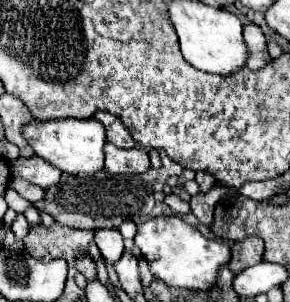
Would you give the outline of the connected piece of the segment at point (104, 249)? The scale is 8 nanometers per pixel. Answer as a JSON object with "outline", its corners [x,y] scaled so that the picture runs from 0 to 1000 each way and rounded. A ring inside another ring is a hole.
{"outline":[[[338,755],[338,762],[324,762],[324,801],[338,808],[366,868],[393,874],[400,861],[414,861],[414,841],[428,834],[428,801],[421,801],[414,762]]]}

